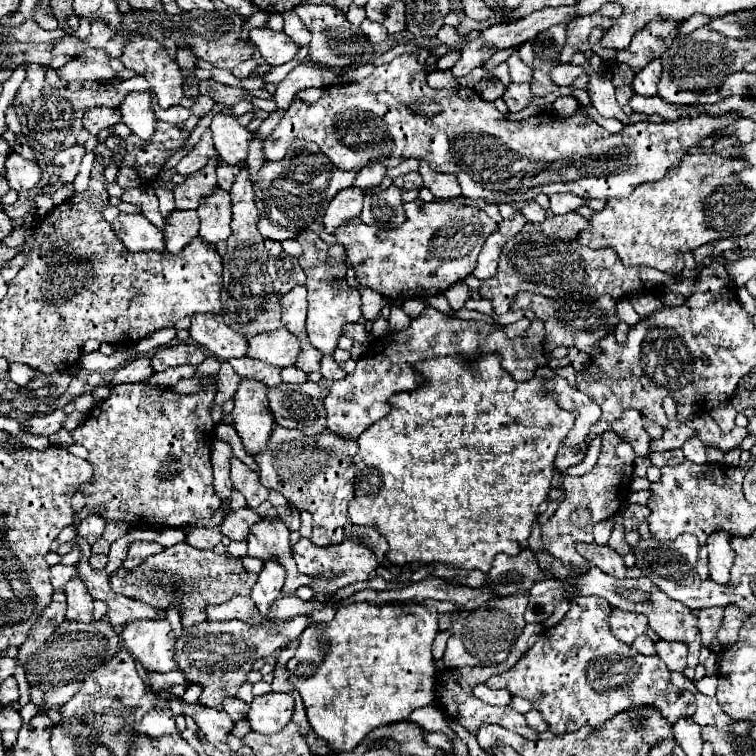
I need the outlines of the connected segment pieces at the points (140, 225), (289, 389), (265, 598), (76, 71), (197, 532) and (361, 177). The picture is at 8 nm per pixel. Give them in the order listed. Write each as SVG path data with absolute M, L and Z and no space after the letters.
M120 213L112 221L114 233L122 245L136 253L136 251L164 251L162 231L154 227L142 213Z
M308 381L304 385L278 385L268 389L270 411L278 425L302 431L308 437L326 431L326 409L322 407L322 387Z
M270 559L270 563L264 563L260 579L252 589L252 599L256 601L262 615L268 615L270 603L282 597L284 579L286 579L286 571L282 571L280 563L274 563L274 559Z
M88 49L82 57L72 59L62 69L58 69L58 77L64 81L96 81L96 79L112 79L112 69L108 65L110 57L102 49Z
M219 525L212 529L198 528L192 530L186 535L185 542L198 549L213 550L222 538Z
M372 165L372 167L366 167L366 169L362 169L358 173L354 185L360 187L360 189L368 189L372 185L380 185L384 175L386 175L386 167L384 165Z

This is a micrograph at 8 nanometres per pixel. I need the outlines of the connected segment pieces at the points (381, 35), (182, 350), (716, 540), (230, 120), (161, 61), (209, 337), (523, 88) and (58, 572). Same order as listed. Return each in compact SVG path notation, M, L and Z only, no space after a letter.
M364 19L362 25L360 25L360 29L362 29L362 33L368 37L370 43L380 43L380 41L384 41L384 39L388 37L386 29L384 29L382 25L370 21L370 19Z
M174 343L174 345L162 345L152 355L154 371L166 371L168 367L178 365L200 365L204 361L204 353L198 345L188 343Z
M714 531L708 537L708 555L710 555L710 579L720 585L730 583L730 567L734 563L734 551L730 547L730 533Z
M216 113L210 131L212 131L214 147L220 153L220 157L230 165L242 163L242 157L248 155L252 133L246 127L242 127L238 119L230 113Z
M130 33L128 37L128 45L122 49L122 55L120 55L120 61L126 69L132 69L136 75L140 77L146 77L146 81L150 83L150 87L156 91L158 95L158 103L162 109L168 109L168 107L174 107L180 103L180 99L184 97L184 85L186 85L186 79L182 77L182 71L176 63L174 57L170 57L166 53L166 47L164 43L156 41L156 39L150 39L150 37L144 37L142 33Z
M212 313L194 315L188 333L196 343L210 349L218 359L244 357L248 351L246 337L238 335L236 331L230 331L222 315L212 315Z
M510 83L504 93L504 101L512 113L522 111L528 105L530 97L532 97L532 91L528 83Z
M62 563L50 567L50 583L54 585L54 589L64 589L64 585L68 583L72 571L74 571L74 567L66 567Z

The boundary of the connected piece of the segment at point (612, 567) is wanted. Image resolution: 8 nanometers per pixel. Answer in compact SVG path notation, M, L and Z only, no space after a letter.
M576 543L576 551L586 557L590 563L594 563L600 571L624 579L626 575L626 565L622 561L622 555L618 555L614 549L608 545L596 545L596 543Z

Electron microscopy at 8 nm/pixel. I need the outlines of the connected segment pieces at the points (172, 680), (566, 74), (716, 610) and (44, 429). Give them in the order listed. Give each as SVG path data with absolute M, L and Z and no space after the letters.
M178 669L168 671L168 673L158 673L158 671L146 671L148 681L150 681L150 691L160 693L164 689L170 689L174 685L186 685L186 679Z
M558 65L550 71L554 85L572 85L572 81L580 74L582 74L582 69L574 65Z
M722 607L702 608L698 611L698 629L702 635L702 645L710 645L710 641L716 637L722 619L724 609Z
M56 409L48 415L36 415L36 417L30 417L28 421L24 421L24 427L32 433L32 435L52 435L56 431L62 429L66 421L66 413L64 409Z

